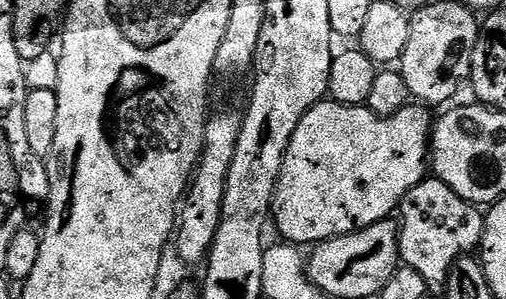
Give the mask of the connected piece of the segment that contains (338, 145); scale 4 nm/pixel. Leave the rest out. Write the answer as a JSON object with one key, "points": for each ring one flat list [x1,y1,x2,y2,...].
{"points":[[329,98,323,100,321,104,312,106,308,110,308,114,304,114,300,126,296,126,296,134,292,134,292,142,288,142,288,150,284,154,284,162,280,170,278,185,274,191,274,203,272,205,272,224,277,235,283,241,291,244,317,246,322,241,330,240,334,236,347,236,350,232,357,232,360,228,367,228,381,220,391,219,397,213,402,200,408,194,408,190,412,190,412,186,416,186,421,180,427,179,432,135,432,115,430,116,430,112,429,107,419,106,414,102,407,104,406,107,401,108,399,112,394,112,391,116,378,116,368,107,357,104,337,104,335,100]]}

